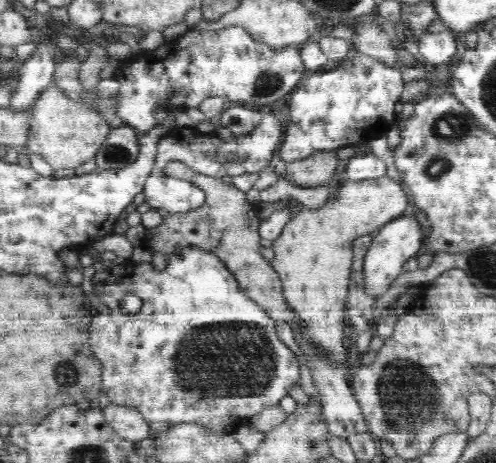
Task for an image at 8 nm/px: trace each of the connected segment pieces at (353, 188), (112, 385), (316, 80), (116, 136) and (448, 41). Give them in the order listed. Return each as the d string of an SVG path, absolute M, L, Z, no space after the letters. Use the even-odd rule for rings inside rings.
M388 175L363 181L349 179L341 181L333 186L330 196L332 198L322 208L308 210L308 207L302 206L306 210L296 210L298 214L294 214L288 220L280 236L273 241L275 257L271 265L280 277L286 304L293 310L307 342L323 350L329 360L346 367L348 361L351 360L348 356L350 354L347 343L348 335L344 331L344 326L346 326L345 308L351 282L350 268L353 263L352 244L359 236L374 232L387 222L402 216L408 206L408 198L400 184Z
M188 247L170 254L166 258L166 268L156 271L152 268L152 262L134 262L126 259L122 264L101 266L92 278L94 283L95 298L102 301L108 308L104 314L94 315L91 319L89 330L89 343L95 357L103 366L101 373L101 390L105 392L114 405L124 405L134 407L142 413L142 417L148 423L170 423L170 426L178 423L200 423L208 429L218 430L222 433L224 426L235 427L248 423L255 414L258 414L265 408L271 408L279 404L284 396L288 396L288 391L296 384L299 384L300 362L291 349L280 341L276 333L276 321L268 316L268 313L247 295L244 289L239 288L239 282L234 275L226 268L226 265L215 254L206 252L204 249ZM126 294L134 294L141 301L142 306L139 312L135 314L127 313L120 308L120 301Z
M353 52L337 65L309 72L290 98L290 122L283 134L284 141L278 146L280 158L285 163L292 162L307 158L317 151L333 151L345 146L364 145L369 140L386 135L386 132L396 124L397 114L394 108L400 100L404 86L397 68L389 68L360 52Z
M115 123L96 154L97 169L120 170L134 163L139 156L139 136L140 132L134 127Z
M449 30L435 34L424 34L418 41L421 63L448 64L454 59L454 56L460 55L456 38Z

